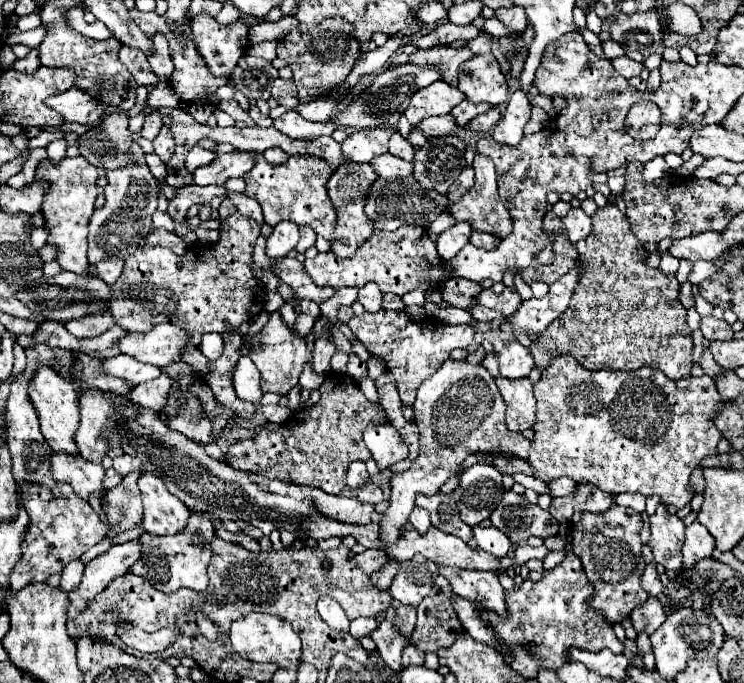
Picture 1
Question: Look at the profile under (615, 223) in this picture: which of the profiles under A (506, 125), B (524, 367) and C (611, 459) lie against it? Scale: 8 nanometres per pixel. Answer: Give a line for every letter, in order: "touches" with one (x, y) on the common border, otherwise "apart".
A: apart
B: touches (531, 356)
C: touches (617, 371)

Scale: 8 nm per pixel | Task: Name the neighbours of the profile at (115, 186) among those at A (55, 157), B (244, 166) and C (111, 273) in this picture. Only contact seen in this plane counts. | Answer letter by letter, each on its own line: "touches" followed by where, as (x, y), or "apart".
A: apart
B: apart
C: touches (111, 257)

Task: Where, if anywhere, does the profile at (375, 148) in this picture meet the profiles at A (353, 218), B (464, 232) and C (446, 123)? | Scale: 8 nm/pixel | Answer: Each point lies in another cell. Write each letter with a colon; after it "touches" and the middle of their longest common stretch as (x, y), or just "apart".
A: touches (357, 162)
B: apart
C: apart

